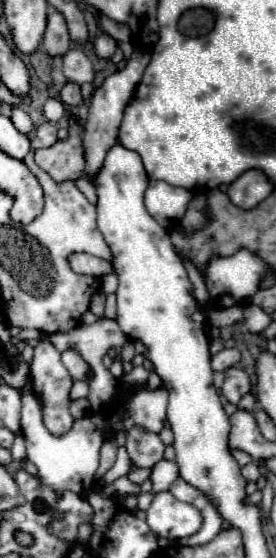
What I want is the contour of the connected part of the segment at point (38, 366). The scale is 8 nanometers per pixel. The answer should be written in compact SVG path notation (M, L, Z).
M39 342L35 346L35 356L31 364L31 384L33 384L33 394L41 398L43 402L43 424L51 434L65 434L69 426L73 424L73 416L69 414L69 388L71 388L71 376L67 368L61 364L61 354L49 346L49 342Z

